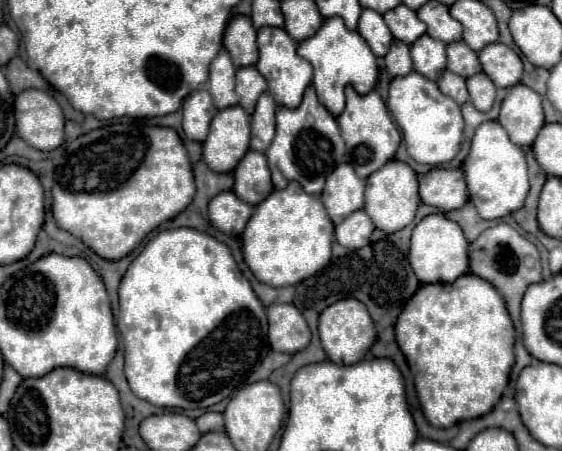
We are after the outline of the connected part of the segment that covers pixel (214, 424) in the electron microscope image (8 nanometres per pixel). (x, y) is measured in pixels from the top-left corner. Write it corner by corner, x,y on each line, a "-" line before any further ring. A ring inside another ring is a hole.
206,412
206,414
202,414
196,420
196,424
200,426
202,434
206,434
206,432
224,432
224,418
218,412

